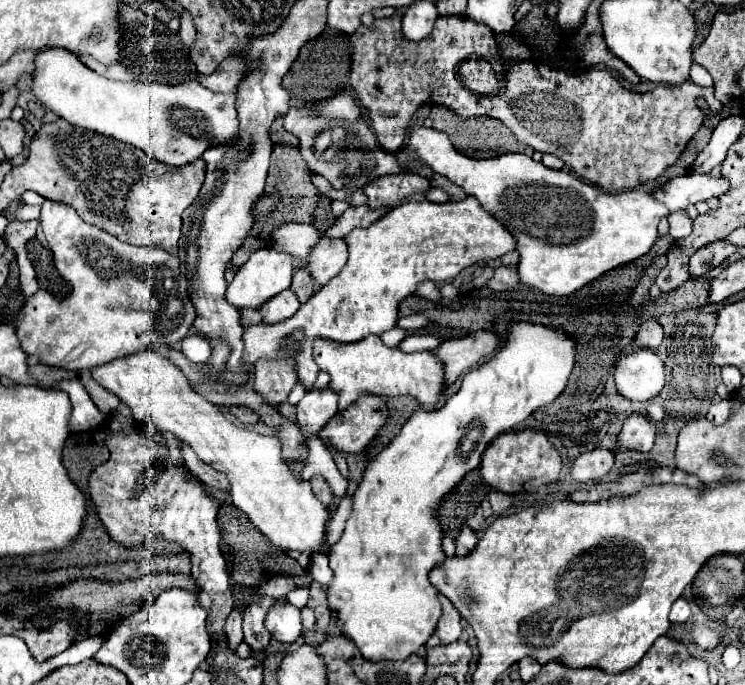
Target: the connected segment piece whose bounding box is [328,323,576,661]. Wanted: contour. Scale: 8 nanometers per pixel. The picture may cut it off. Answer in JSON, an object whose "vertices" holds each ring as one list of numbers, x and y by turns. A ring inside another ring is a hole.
{"vertices":[[512,323,504,347,488,363,466,373,460,391,452,395,444,407,436,411,416,411,382,453,366,465,362,481,352,497,352,513,344,533,328,551,330,569,334,571,334,579,328,585,328,607,338,615,336,625,340,633,354,641,366,661,408,659,426,645,442,617,438,589,428,581,432,567,442,565,446,559,442,551,444,531,438,523,438,507,446,495,456,491,464,475,480,465,482,453,492,439,512,431,538,407,552,403,562,393,574,361,576,341,562,331,532,323],[466,435,470,435,472,449,462,457,460,445]]}

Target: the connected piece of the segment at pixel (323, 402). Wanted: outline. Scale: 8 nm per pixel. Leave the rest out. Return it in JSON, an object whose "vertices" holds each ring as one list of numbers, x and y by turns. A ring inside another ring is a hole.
{"vertices":[[330,387,310,389,296,407,300,431,318,435,318,431,338,413,338,395,334,395]]}

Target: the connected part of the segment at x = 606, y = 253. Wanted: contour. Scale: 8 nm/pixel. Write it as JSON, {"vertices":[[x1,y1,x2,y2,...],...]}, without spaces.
{"vertices":[[414,127,408,145,398,155,402,161,410,157,412,161,426,163,434,173,440,173,462,187,466,195,474,195,482,207,516,237,520,253,520,281,554,297,570,295,606,271,644,257,658,239,660,219,668,215,664,203,658,203,658,199,654,199,654,195,648,191,634,189,624,193,606,193,604,189,594,187,568,171,548,169,522,153,506,153,492,159,470,159,458,153,446,135,428,127]]}

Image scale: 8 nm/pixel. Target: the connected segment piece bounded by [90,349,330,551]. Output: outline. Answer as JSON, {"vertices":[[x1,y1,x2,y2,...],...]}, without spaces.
{"vertices":[[150,349,112,359,102,367,90,369,90,375,98,379,106,391,126,403,136,421,176,435,188,443,204,463,224,473,230,481,234,505,242,509,274,545,296,551,322,551,330,513,326,505,314,497,310,483,296,477,288,463,282,461,278,437,262,437,256,431,232,425,216,405,190,387,188,379,170,359]]}

